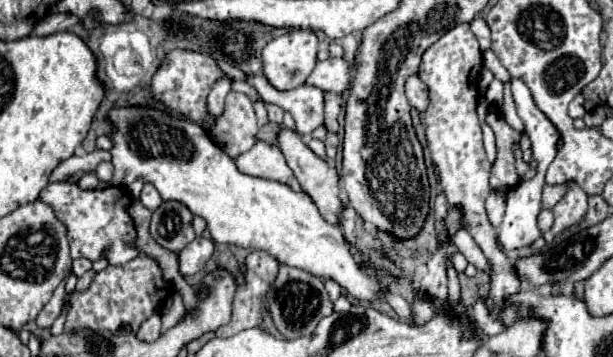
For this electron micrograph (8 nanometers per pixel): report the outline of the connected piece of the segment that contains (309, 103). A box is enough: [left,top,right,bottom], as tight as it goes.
[218,61,324,137]

